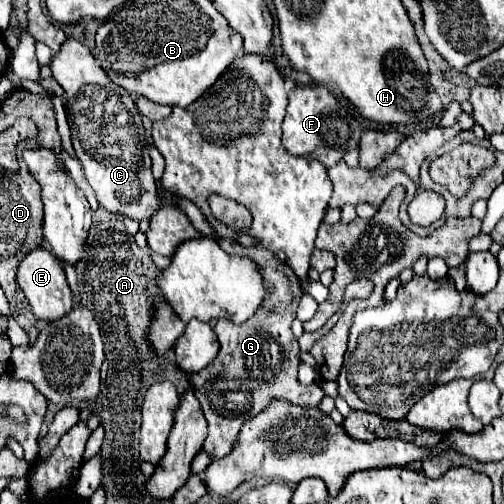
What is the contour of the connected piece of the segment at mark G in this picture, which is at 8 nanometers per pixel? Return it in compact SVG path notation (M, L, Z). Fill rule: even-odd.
M220 238L218 244L228 254L248 254L262 268L266 298L258 312L244 324L232 324L228 320L218 320L214 332L220 342L220 352L204 370L190 376L190 386L194 396L198 398L204 418L208 422L208 436L204 440L204 452L212 458L224 458L230 454L232 444L240 432L240 426L262 412L272 398L286 398L292 404L302 408L318 406L324 398L324 390L320 386L306 386L298 382L298 366L300 366L300 348L298 340L290 330L290 324L296 318L296 308L302 296L298 276L276 258L270 250L244 248L236 240ZM284 272L290 272L290 280ZM234 366L234 368L232 368ZM232 382L238 382L238 390L230 390Z

